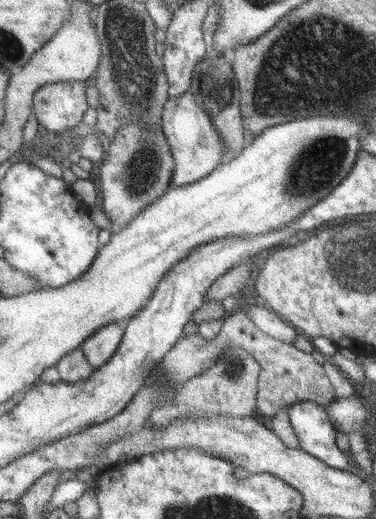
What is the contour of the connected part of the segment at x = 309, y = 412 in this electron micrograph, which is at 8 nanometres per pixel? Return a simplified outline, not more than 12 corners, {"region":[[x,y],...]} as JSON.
{"region":[[311,402],[285,408],[299,450],[357,476],[337,430]]}

